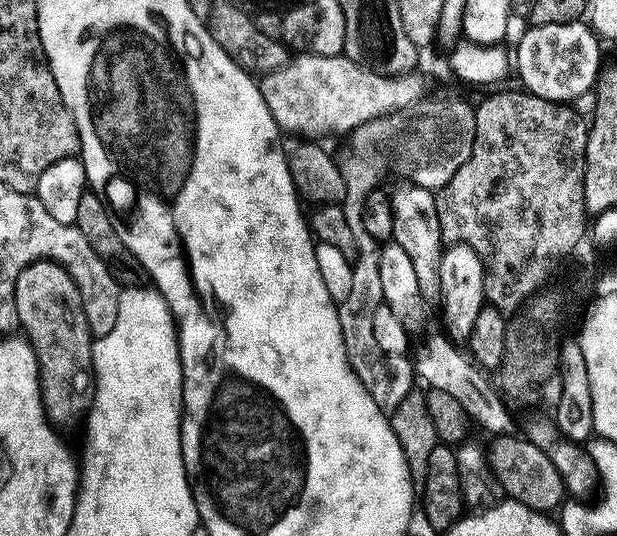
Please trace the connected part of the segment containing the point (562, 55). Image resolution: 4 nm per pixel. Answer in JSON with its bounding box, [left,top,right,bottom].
[513,19,600,102]

